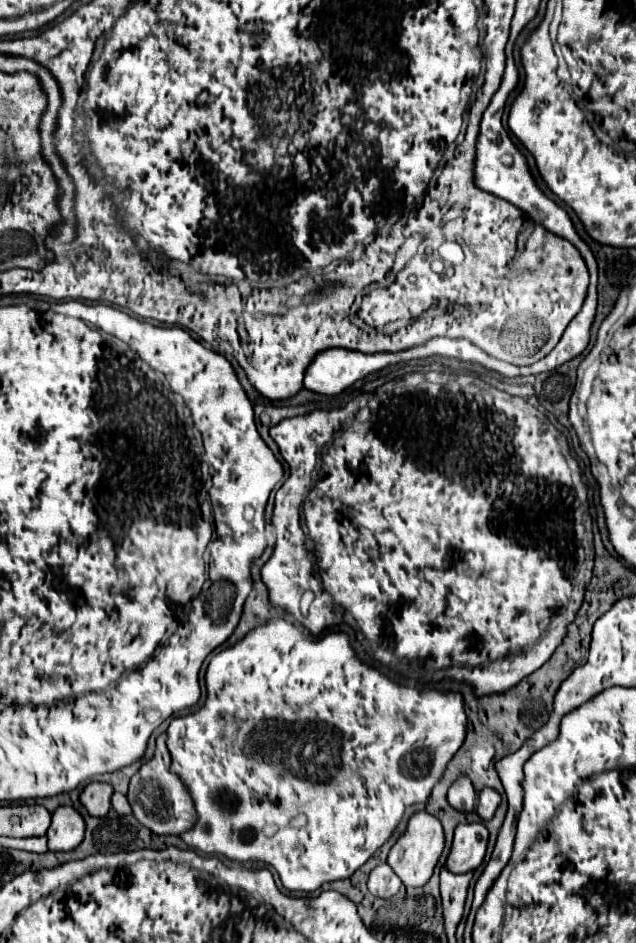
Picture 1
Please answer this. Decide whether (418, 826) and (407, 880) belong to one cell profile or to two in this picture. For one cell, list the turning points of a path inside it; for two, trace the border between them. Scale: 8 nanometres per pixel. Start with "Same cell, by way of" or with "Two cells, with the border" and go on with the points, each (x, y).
Same cell, by way of (414, 853)

